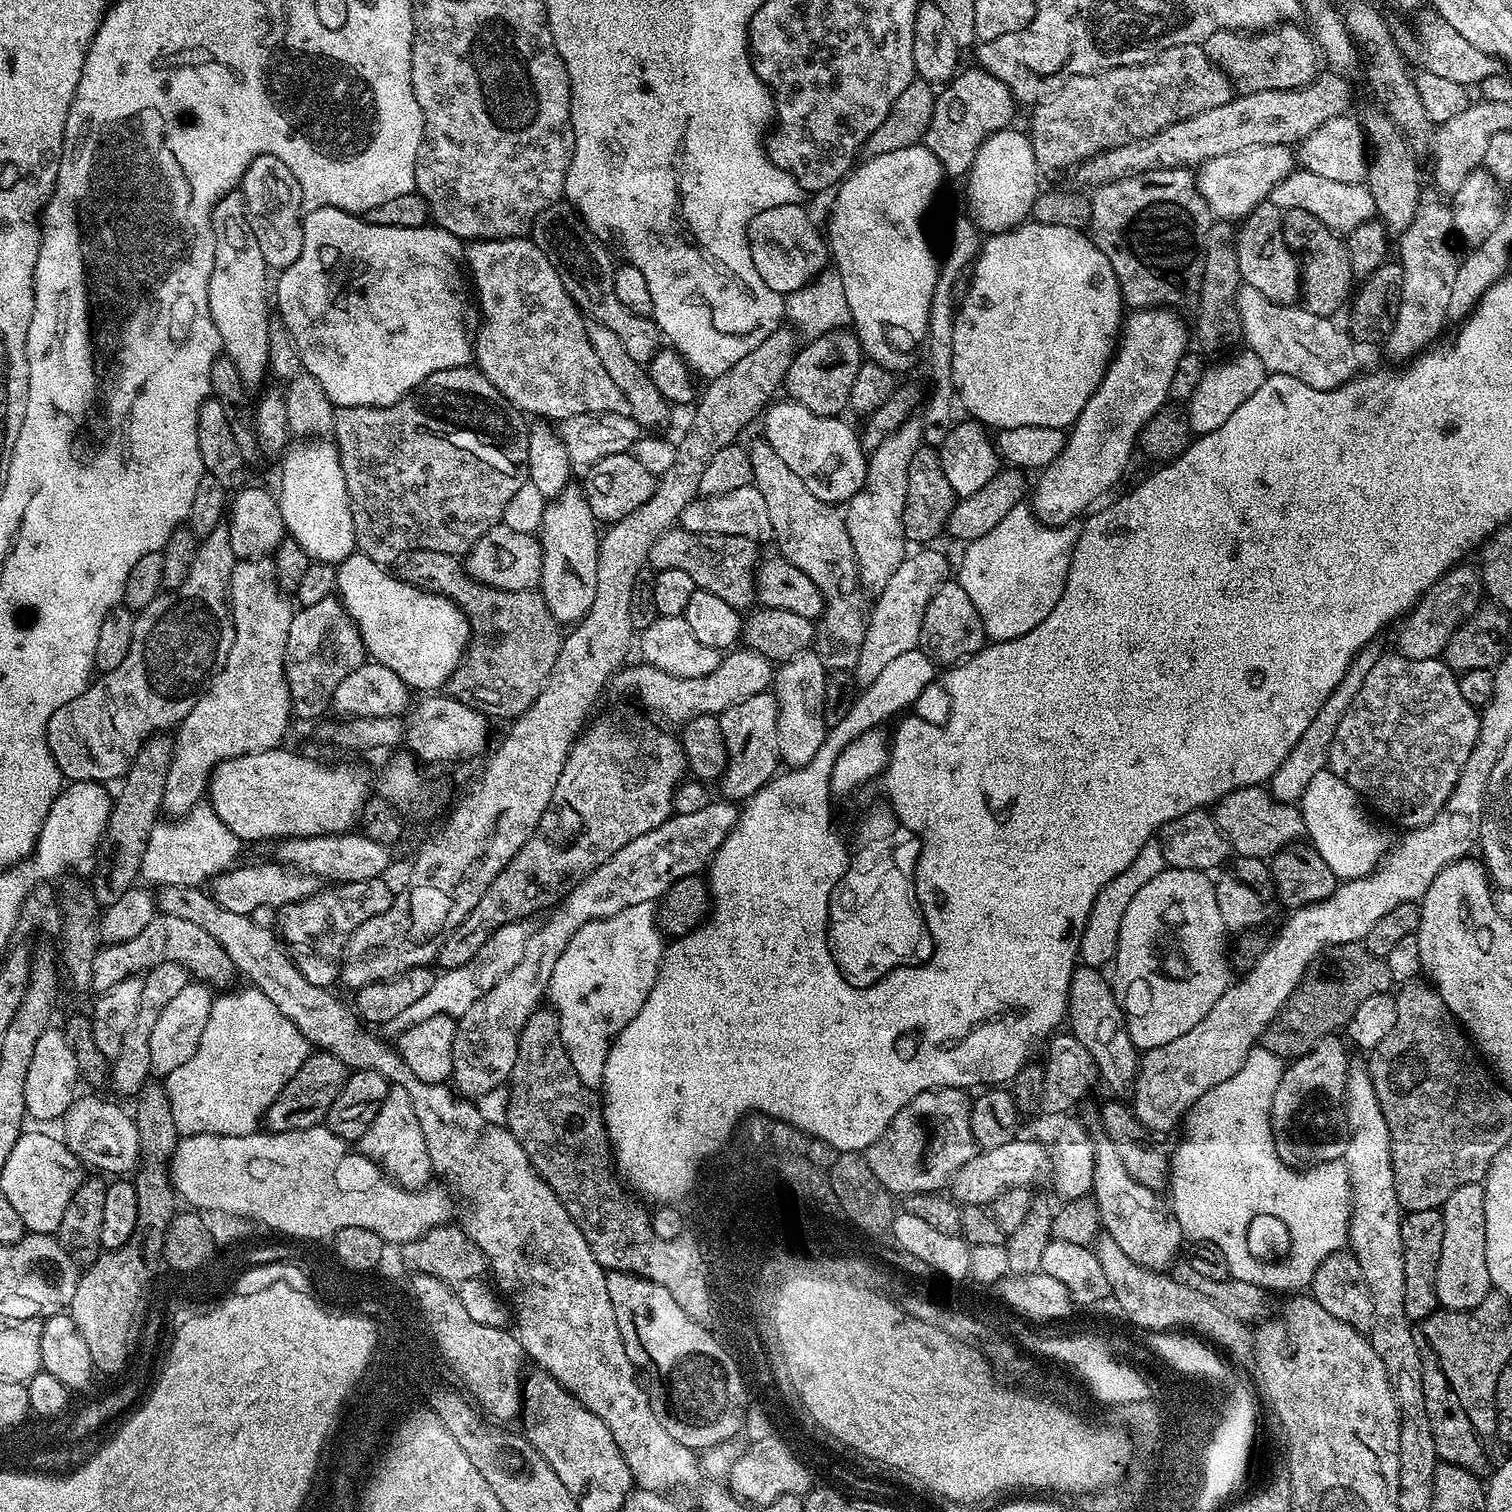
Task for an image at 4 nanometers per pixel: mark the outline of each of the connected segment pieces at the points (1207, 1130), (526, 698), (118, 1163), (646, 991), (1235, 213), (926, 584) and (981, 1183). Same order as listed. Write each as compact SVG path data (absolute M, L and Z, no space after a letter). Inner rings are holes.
M1263 1046L1252 1048L1242 1070L1238 1070L1238 1074L1234 1074L1234 1078L1226 1078L1226 1082L1214 1086L1214 1090L1206 1090L1206 1094L1202 1094L1202 1098L1198 1098L1198 1102L1183 1121L1184 1141L1181 1142L1177 1150L1175 1148L1170 1164L1170 1193L1172 1192L1170 1203L1178 1222L1181 1223L1181 1230L1184 1231L1185 1237L1189 1241L1192 1239L1192 1242L1205 1240L1218 1246L1218 1250L1222 1250L1222 1254L1226 1254L1226 1266L1231 1279L1250 1282L1251 1285L1258 1285L1259 1288L1268 1292L1274 1292L1274 1290L1300 1292L1307 1289L1312 1283L1318 1266L1322 1266L1322 1262L1326 1262L1326 1258L1330 1258L1330 1254L1343 1252L1349 1247L1348 1227L1352 1217L1352 1183L1348 1177L1348 1165L1344 1163L1343 1159L1308 1166L1300 1171L1284 1164L1278 1154L1276 1143L1272 1137L1272 1103L1274 1102L1274 1090L1278 1090L1278 1082L1282 1082L1285 1067L1285 1061L1281 1060L1278 1054L1266 1050Z
M438 550L405 552L398 576L406 583L447 596L468 617L471 636L467 651L446 685L447 695L489 717L523 714L538 698L562 639L561 625L550 614L544 597L536 590L507 592L478 584L466 571L460 556Z
M77 1095L72 1105L64 1111L62 1139L67 1148L89 1169L101 1168L101 1173L128 1174L141 1163L142 1153L138 1142L138 1130L133 1117L116 1104L100 1096Z
M638 902L638 906L626 906L626 910L618 910L618 914L610 914L601 920L586 922L577 930L574 934L574 938L570 938L570 942L566 948L562 950L558 962L554 962L554 974L550 974L546 1000L552 1011L555 1012L558 1022L560 1023L562 1042L567 1043L568 1052L571 1053L574 1074L578 1074L578 1078L582 1078L582 1082L590 1089L596 1090L603 1085L604 1067L606 1066L606 1058L608 1057L608 1050L612 1039L615 1039L617 1033L621 1032L624 1027L636 1017L638 1010L640 1010L646 1002L646 998L650 994L650 990L654 986L654 982L660 973L660 963L664 960L666 940L656 923L656 909L657 905L653 902Z
M1287 144L1243 148L1237 152L1222 154L1222 158L1206 160L1199 165L1196 186L1202 194L1202 198L1210 206L1213 217L1224 222L1240 222L1244 217L1249 216L1263 200L1268 199L1270 190L1274 190L1274 186L1278 186L1278 182L1282 182L1282 178L1286 178L1286 174L1290 174L1297 167L1297 164L1297 157Z
M924 546L916 550L913 556L912 553L905 555L902 566L898 566L898 570L894 570L893 576L890 577L890 582L886 582L886 586L875 597L874 603L871 605L860 657L854 669L854 679L857 685L867 686L872 684L874 678L878 678L878 674L882 674L883 668L888 663L894 662L894 658L898 658L898 654L917 651L920 643L920 631L922 630L922 618L926 614L926 606L936 589L949 579L948 560L942 553L935 552L934 549L935 547L932 546Z
M1017 1138L1006 1142L1006 1146L994 1146L977 1151L977 1154L950 1181L951 1199L957 1204L979 1204L992 1206L1004 1192L1018 1188L1030 1188L1053 1177L1055 1161L1051 1151L1034 1141Z

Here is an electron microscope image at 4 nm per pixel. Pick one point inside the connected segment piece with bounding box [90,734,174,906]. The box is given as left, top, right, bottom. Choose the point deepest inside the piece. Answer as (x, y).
(137, 806)

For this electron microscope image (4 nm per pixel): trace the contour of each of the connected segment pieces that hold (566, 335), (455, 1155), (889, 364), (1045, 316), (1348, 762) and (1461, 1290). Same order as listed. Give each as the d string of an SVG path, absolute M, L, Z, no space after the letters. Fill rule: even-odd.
M522 236L505 240L473 240L465 247L464 258L471 283L474 285L474 296L478 301L478 320L480 316L480 329L477 327L474 332L474 364L482 374L486 374L486 378L490 378L490 382L494 382L496 389L508 399L508 403L512 407L529 417L536 416L532 418L543 418L548 422L559 422L574 414L586 414L587 412L627 413L628 407L622 390L618 390L618 386L614 386L610 374L606 374L602 362L598 362L598 354L594 354L594 349L590 347L590 338L586 338L585 317L570 298L570 294L566 294L566 286L562 286L562 278L558 278L558 270L554 270L554 266L550 266L550 258L546 258L546 254L542 254L542 250L536 243L530 238Z
M163 885L155 893L156 907L163 915L186 918L186 922L194 922L194 926L202 926L202 930L209 932L226 950L237 973L241 977L245 976L248 979L245 981L251 987L266 994L266 998L270 998L270 1002L274 1002L274 1006L278 1006L278 1010L282 1010L282 1014L286 1014L286 1018L298 1026L309 1045L336 1056L349 1069L373 1068L393 1085L404 1088L406 1094L410 1094L412 1113L422 1130L422 1138L426 1138L426 1150L430 1154L433 1173L440 1175L441 1172L449 1180L447 1183L457 1193L464 1192L465 1198L472 1203L472 1213L468 1221L463 1221L462 1227L469 1238L484 1251L487 1267L497 1276L495 1287L504 1294L512 1292L510 1312L514 1324L516 1320L514 1332L520 1337L525 1357L531 1363L533 1360L537 1369L551 1375L610 1428L626 1466L630 1466L633 1481L643 1491L664 1494L672 1490L668 1488L680 1488L690 1483L696 1476L696 1464L698 1468L697 1453L682 1446L682 1442L670 1438L662 1422L658 1422L658 1414L654 1414L649 1389L645 1385L643 1388L636 1377L637 1365L630 1354L626 1354L624 1335L618 1330L618 1318L614 1318L610 1290L606 1290L608 1272L594 1258L594 1254L590 1254L590 1246L586 1246L582 1230L578 1230L562 1202L534 1170L526 1150L522 1150L512 1131L505 1125L486 1122L475 1103L471 1099L461 1098L447 1083L427 1084L414 1078L414 1070L406 1066L399 1051L393 1045L391 1048L383 1044L388 1043L383 1039L380 1041L371 1036L368 1033L371 1031L365 1027L359 1015L349 1005L348 1009L335 996L332 988L306 982L291 955L282 947L281 937L272 928L258 926L251 916L234 914L218 906L207 891L202 891L190 885Z
M923 142L914 146L905 146L902 150L890 150L890 154L878 154L861 159L853 167L852 171L840 181L835 189L836 197L832 200L832 217L828 220L826 227L826 239L830 249L831 259L834 261L834 270L842 278L842 287L846 289L846 302L850 302L850 314L852 315L851 327L854 329L863 355L875 364L881 364L883 368L889 368L893 374L900 374L903 368L908 368L912 364L912 351L916 348L916 343L923 341L928 334L928 319L930 318L930 306L934 298L936 283L940 277L938 267L938 252L932 249L932 244L928 241L928 228L924 225L924 219L928 216L928 211L932 208L932 203L936 200L936 195L940 192L940 187L946 181L946 173L940 159Z
M1025 222L1010 232L989 235L983 241L980 254L974 261L968 293L959 305L953 326L953 385L962 398L962 406L967 415L996 430L1014 426L1054 426L1067 429L1075 424L1078 414L1082 414L1082 406L1086 406L1086 402L1092 397L1109 364L1112 363L1125 316L1126 305L1120 297L1120 283L1106 254L1102 254L1091 235L1085 234L1081 229Z
M1384 654L1381 655L1378 662L1374 662L1374 670L1370 670L1370 674L1366 674L1366 682L1362 686L1362 690L1358 690L1358 698L1354 698L1354 702L1350 702L1350 710L1346 710L1342 722L1338 722L1338 730L1334 733L1334 742L1330 742L1330 754L1326 768L1338 778L1342 778L1342 782L1346 782L1346 786L1354 789L1357 796L1367 801L1373 809L1376 807L1386 819L1397 820L1402 826L1401 829L1421 828L1429 824L1442 811L1444 803L1452 797L1458 778L1462 774L1462 766L1466 766L1466 758L1470 758L1476 745L1479 729L1480 717L1477 709L1470 702L1466 702L1466 698L1462 698L1457 673L1453 672L1443 659L1411 660L1399 654L1393 654L1393 656Z
M1483 1183L1458 1186L1446 1198L1442 1226L1442 1258L1436 1271L1436 1299L1441 1309L1468 1312L1493 1291L1490 1270L1486 1270L1486 1194Z

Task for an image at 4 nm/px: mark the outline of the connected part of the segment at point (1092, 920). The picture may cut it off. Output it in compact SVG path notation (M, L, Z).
M1153 838L1146 846L1142 846L1142 850L1138 850L1138 858L1134 858L1134 862L1130 862L1130 866L1126 866L1126 870L1122 870L1122 874L1118 874L1118 878L1111 880L1098 894L1098 898L1094 898L1094 906L1090 906L1090 918L1086 918L1080 939L1079 959L1084 966L1100 970L1104 968L1103 964L1111 965L1115 961L1118 930L1122 930L1122 917L1126 915L1126 909L1134 899L1134 894L1138 894L1138 890L1142 890L1150 878L1158 878L1165 867L1162 846L1159 839Z

